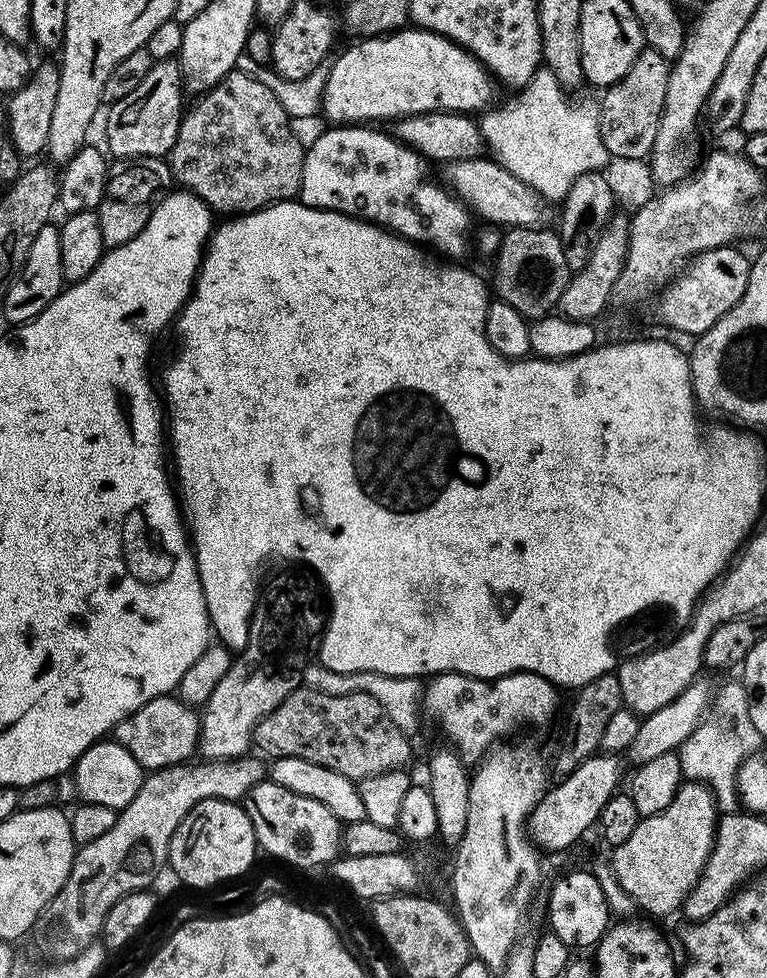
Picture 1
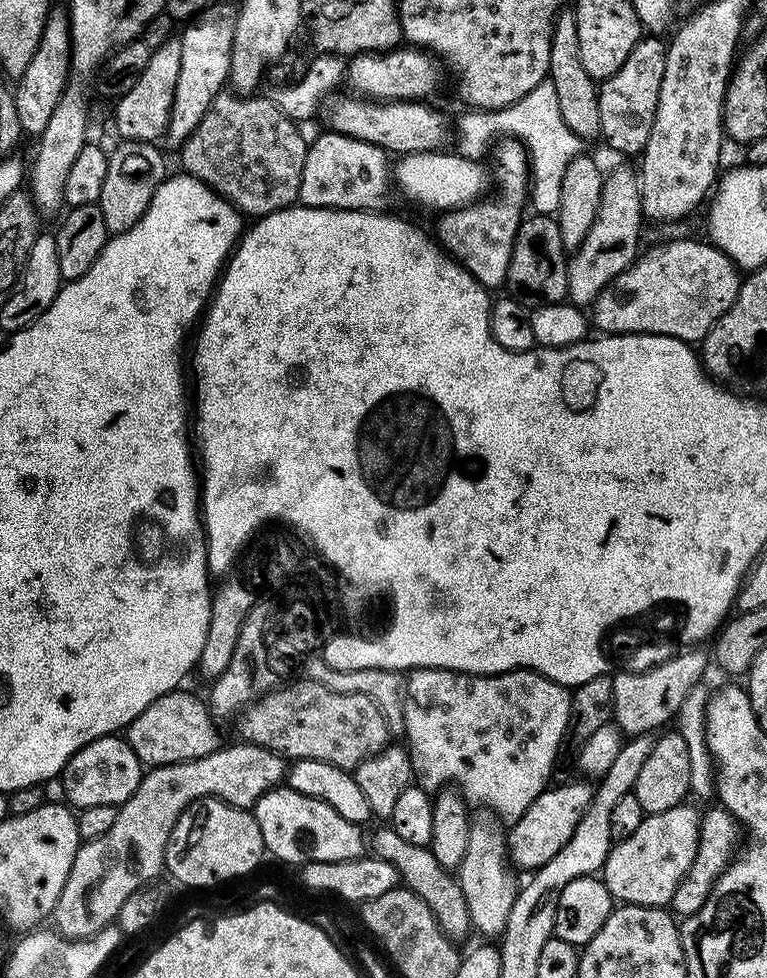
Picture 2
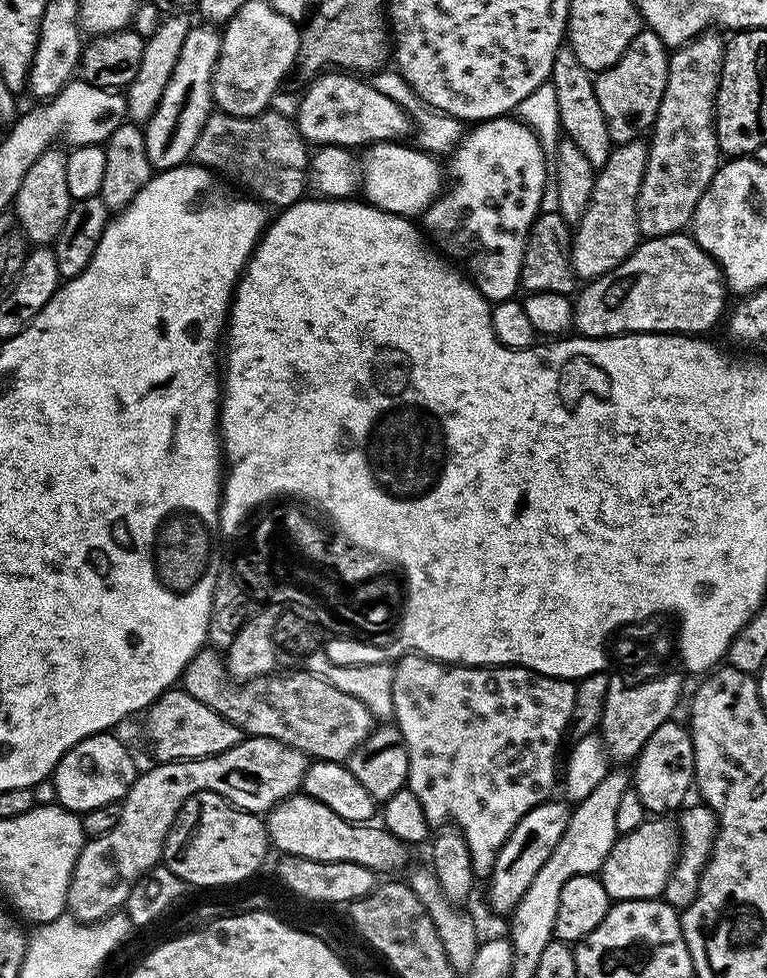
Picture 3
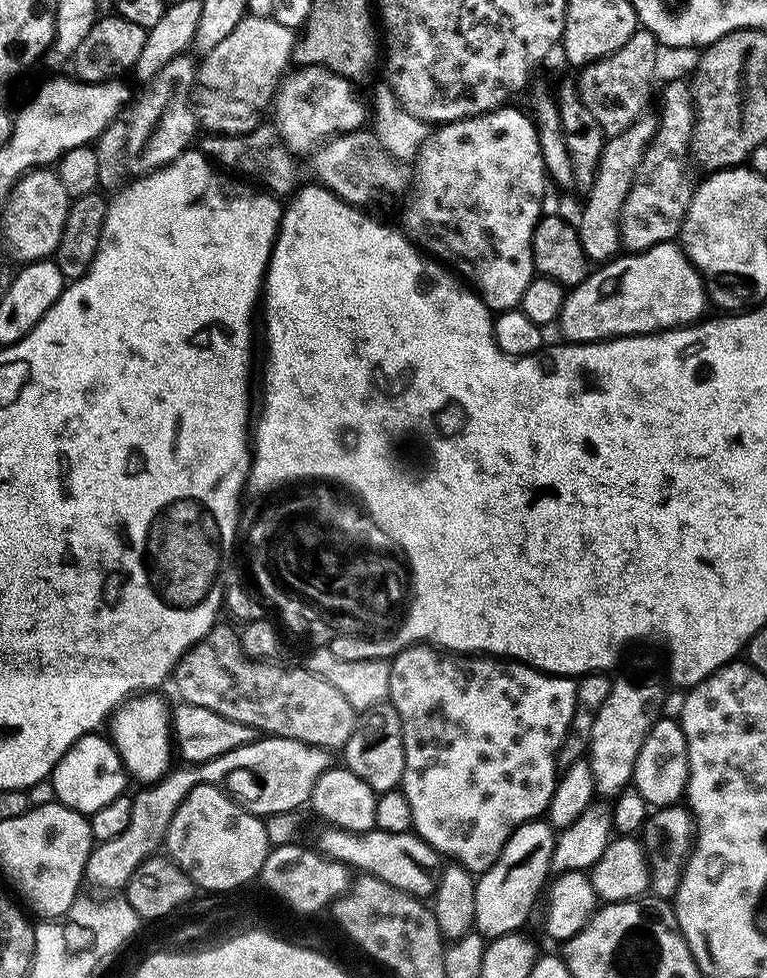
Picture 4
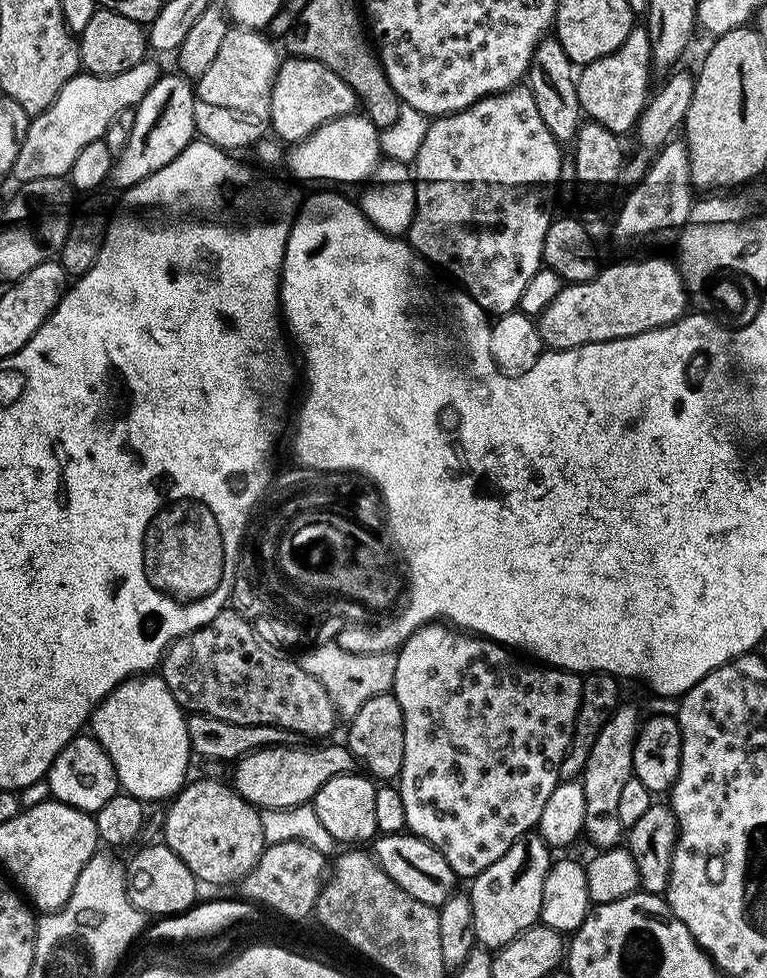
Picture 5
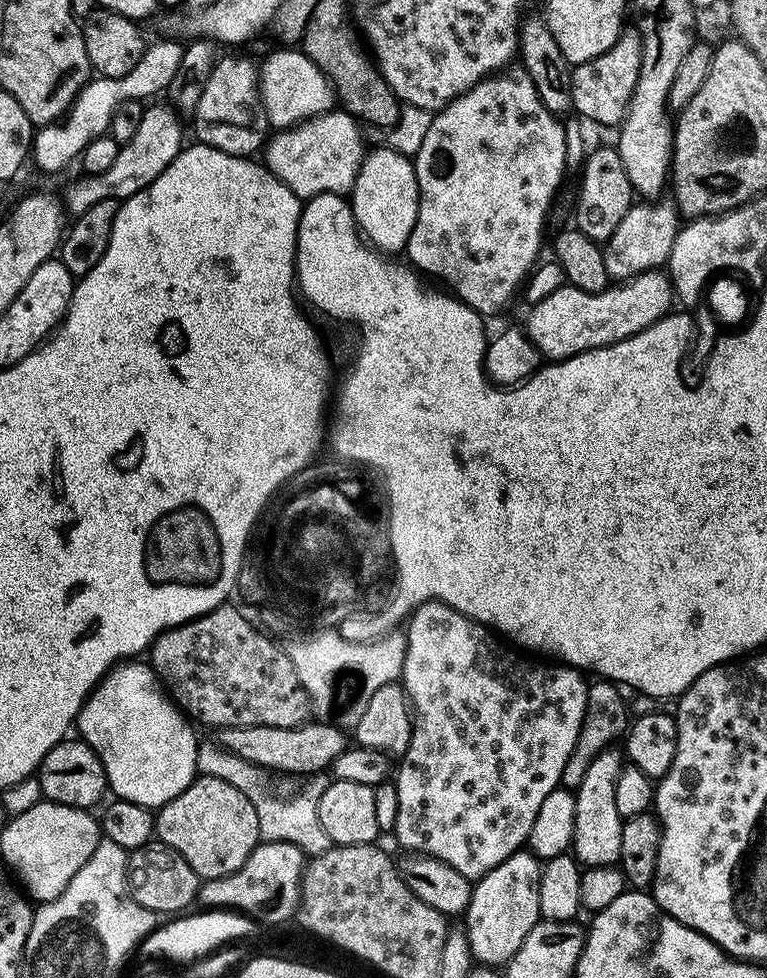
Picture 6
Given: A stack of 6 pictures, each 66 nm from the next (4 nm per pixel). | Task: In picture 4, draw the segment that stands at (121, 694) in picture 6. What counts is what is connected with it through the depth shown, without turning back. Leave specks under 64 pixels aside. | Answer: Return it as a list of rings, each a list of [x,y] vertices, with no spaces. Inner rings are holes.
[[[137,694],[124,701],[110,717],[112,732],[110,739],[124,763],[124,769],[133,781],[140,780],[141,785],[152,784],[156,780],[162,779],[173,767],[174,761],[174,741],[172,739],[172,721],[170,719],[169,705],[164,705],[164,700],[160,694]]]

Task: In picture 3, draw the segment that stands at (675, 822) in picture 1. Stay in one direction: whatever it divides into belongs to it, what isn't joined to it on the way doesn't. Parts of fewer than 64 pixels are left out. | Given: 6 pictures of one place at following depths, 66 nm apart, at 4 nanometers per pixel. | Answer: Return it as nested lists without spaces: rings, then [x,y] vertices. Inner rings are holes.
[[[648,818],[638,830],[616,839],[598,873],[609,901],[655,900],[663,897],[678,859],[678,828],[668,818]]]

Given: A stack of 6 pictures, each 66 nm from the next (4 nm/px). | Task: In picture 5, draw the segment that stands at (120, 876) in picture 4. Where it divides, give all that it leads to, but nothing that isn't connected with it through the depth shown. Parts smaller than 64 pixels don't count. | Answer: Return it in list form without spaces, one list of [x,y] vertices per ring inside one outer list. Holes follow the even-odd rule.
[[[343,743],[324,744],[321,748],[284,748],[285,746],[265,746],[257,752],[251,752],[241,760],[235,761],[232,772],[231,787],[244,800],[255,804],[257,809],[267,810],[269,808],[299,808],[315,800],[318,790],[330,778],[338,778],[347,772],[356,772],[358,761],[352,756],[350,750]]]

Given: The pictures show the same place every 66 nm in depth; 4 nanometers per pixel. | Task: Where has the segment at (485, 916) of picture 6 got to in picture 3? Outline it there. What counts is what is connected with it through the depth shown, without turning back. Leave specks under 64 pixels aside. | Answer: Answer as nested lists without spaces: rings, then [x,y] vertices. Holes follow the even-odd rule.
[[[545,802],[534,806],[518,826],[514,826],[514,834],[506,838],[502,850],[492,867],[492,875],[487,877],[488,904],[496,912],[511,914],[518,906],[519,900],[526,894],[530,882],[537,877],[538,870],[545,865],[546,860],[553,853],[554,848],[562,839],[566,830],[570,808],[567,803],[552,804]]]

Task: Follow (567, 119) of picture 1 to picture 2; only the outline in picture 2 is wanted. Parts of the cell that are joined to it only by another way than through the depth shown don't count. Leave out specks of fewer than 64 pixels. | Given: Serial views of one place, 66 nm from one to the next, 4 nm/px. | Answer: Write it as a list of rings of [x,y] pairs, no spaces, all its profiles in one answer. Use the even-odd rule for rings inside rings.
[[[550,80],[540,83],[510,107],[471,109],[455,121],[452,138],[460,157],[481,161],[499,138],[519,140],[528,152],[530,206],[537,215],[555,215],[560,208],[562,177],[576,156],[583,153],[583,139],[565,124],[558,106],[557,91]]]

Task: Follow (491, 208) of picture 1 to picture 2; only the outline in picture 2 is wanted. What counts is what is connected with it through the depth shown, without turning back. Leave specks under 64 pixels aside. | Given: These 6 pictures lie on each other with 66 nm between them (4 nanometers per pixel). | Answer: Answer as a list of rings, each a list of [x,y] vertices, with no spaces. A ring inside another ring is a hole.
[[[437,150],[435,152],[405,153],[394,164],[394,182],[397,191],[400,191],[412,202],[420,206],[430,206],[437,212],[451,211],[460,207],[468,207],[469,204],[477,203],[484,195],[484,190],[489,189],[490,174],[483,167],[481,161],[460,157],[458,153],[450,150]]]

